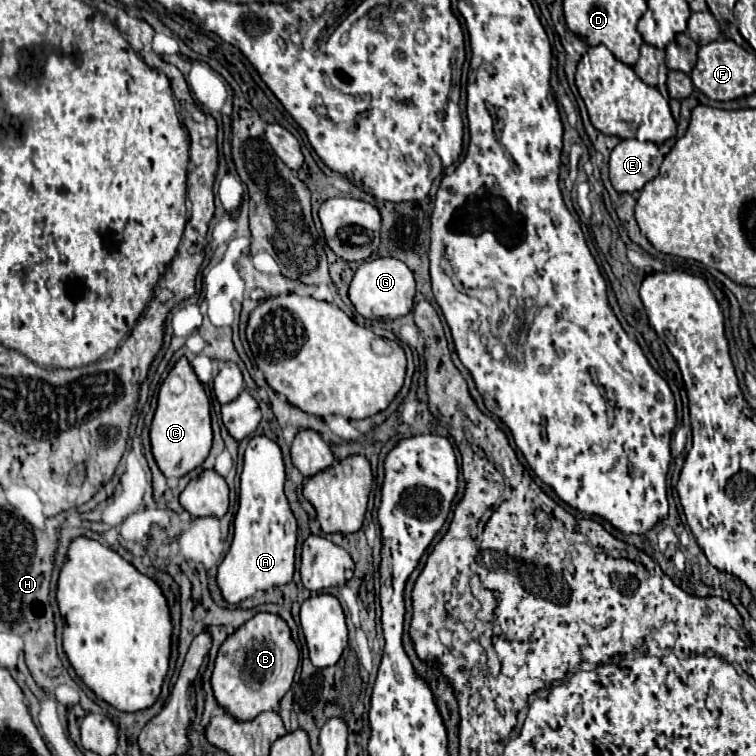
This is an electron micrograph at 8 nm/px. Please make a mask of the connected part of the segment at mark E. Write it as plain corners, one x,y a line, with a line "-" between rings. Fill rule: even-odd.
622,140
610,154
610,182
618,192
638,192
658,176
664,156
652,142

